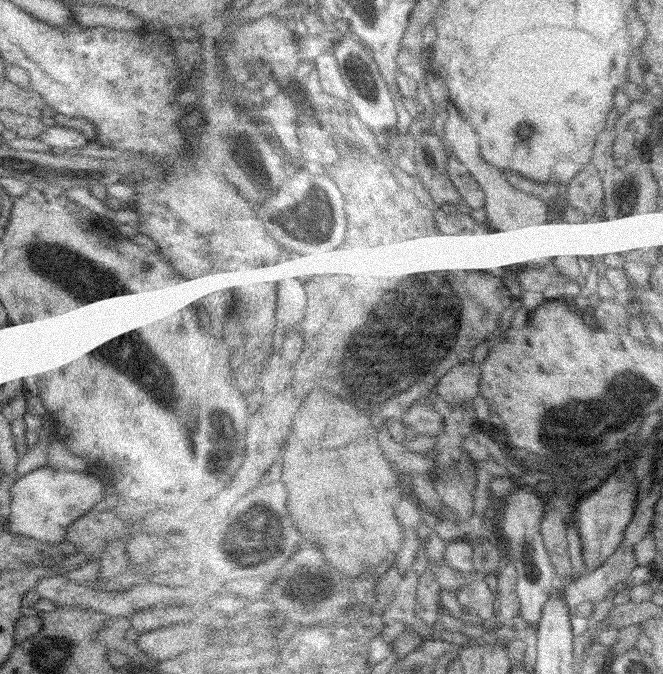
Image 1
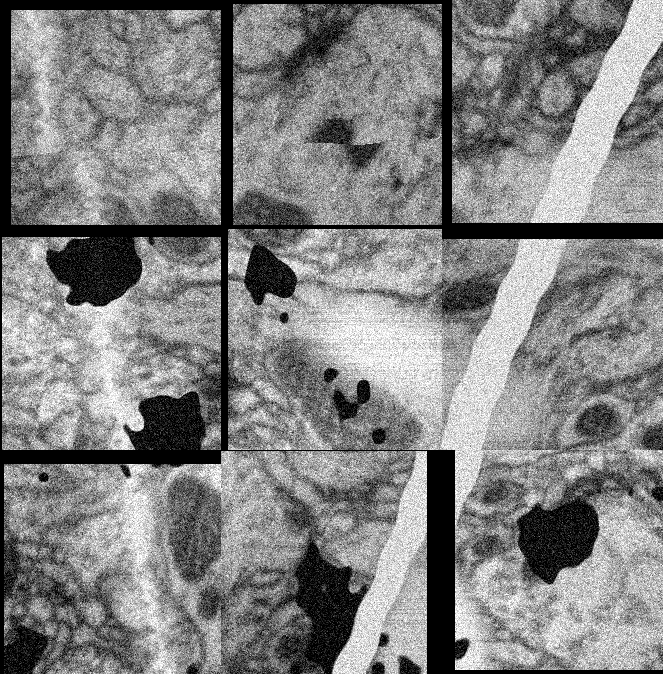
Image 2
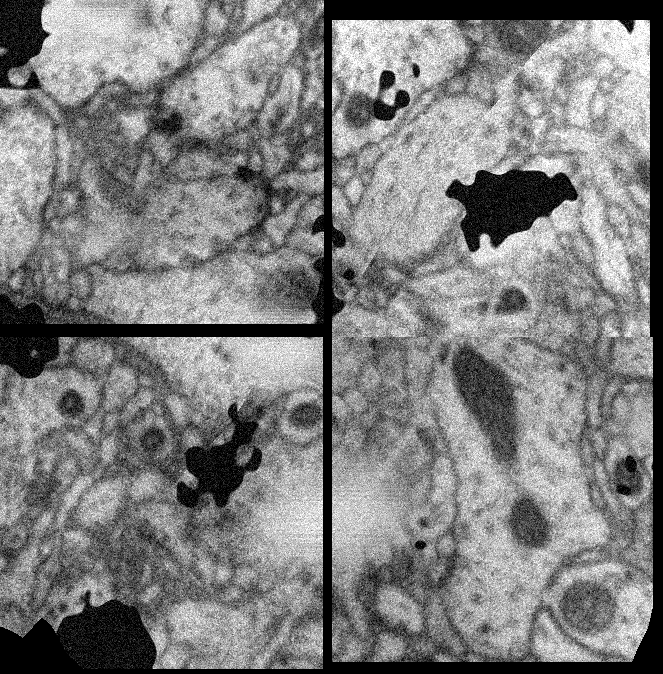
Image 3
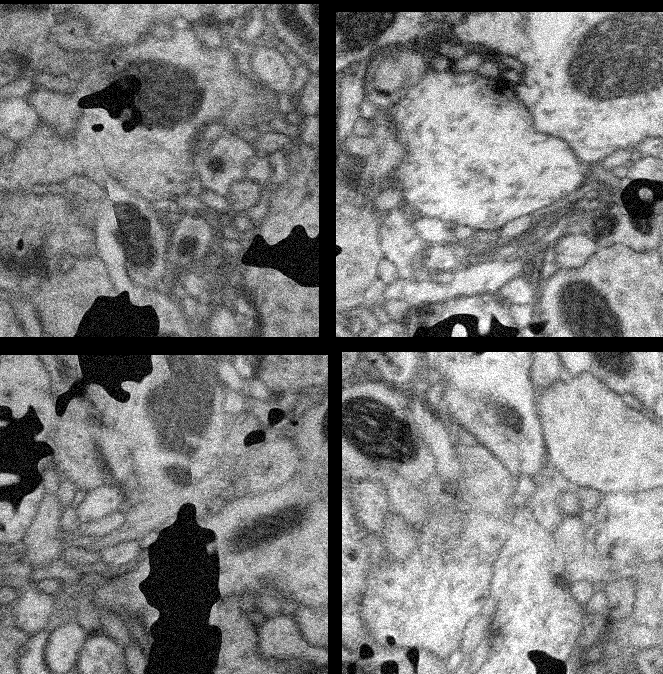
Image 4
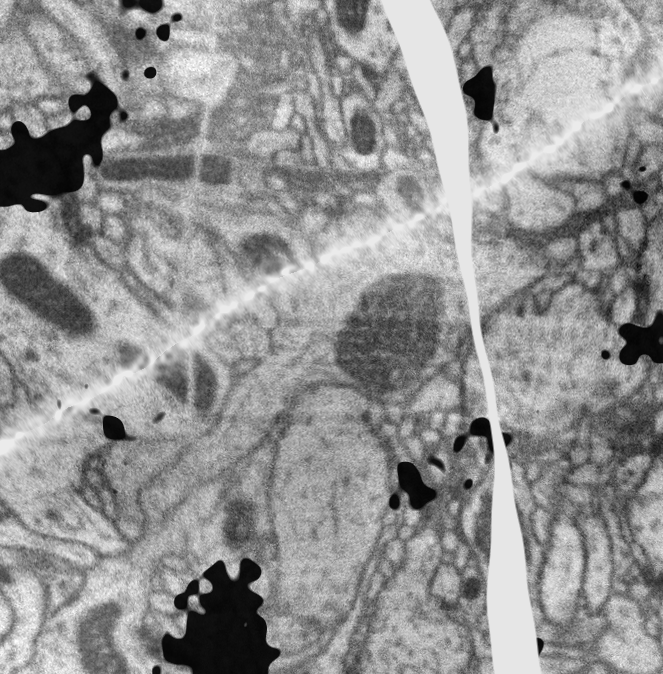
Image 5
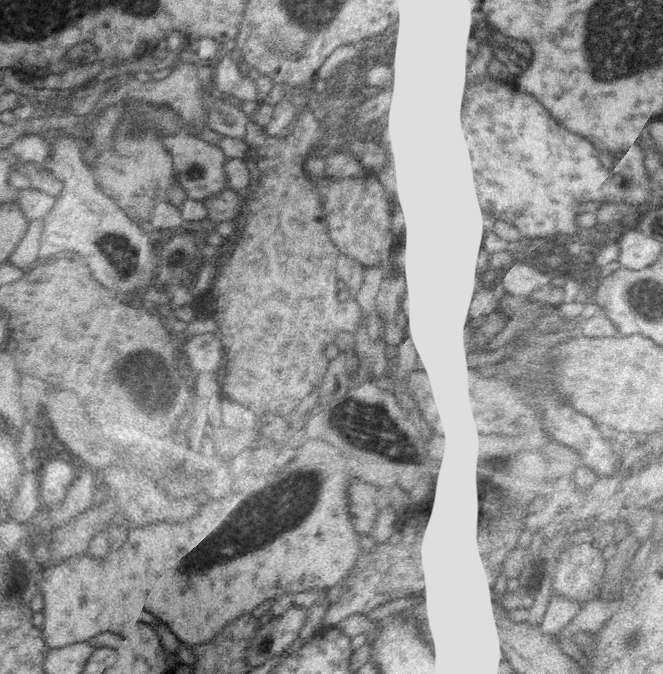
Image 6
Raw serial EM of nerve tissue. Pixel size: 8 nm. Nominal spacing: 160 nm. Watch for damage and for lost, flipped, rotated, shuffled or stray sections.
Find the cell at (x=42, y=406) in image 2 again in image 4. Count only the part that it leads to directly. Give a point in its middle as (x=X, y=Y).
(x=573, y=249)

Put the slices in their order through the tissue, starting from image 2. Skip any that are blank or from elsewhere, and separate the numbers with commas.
2, 1, 5, 3, 6, 4

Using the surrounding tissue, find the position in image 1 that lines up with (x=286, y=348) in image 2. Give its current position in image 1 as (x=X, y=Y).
(x=361, y=394)

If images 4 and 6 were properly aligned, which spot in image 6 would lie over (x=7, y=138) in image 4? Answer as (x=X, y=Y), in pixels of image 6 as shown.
(x=4, y=158)

